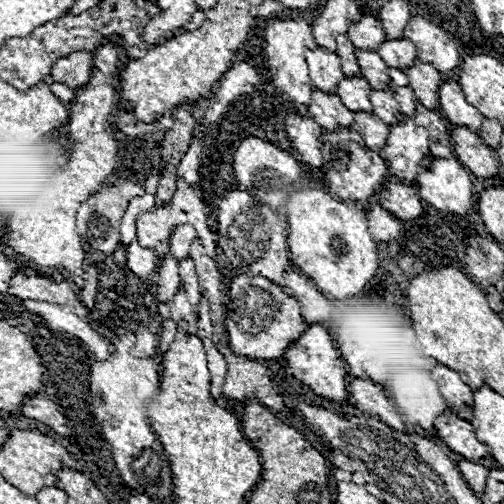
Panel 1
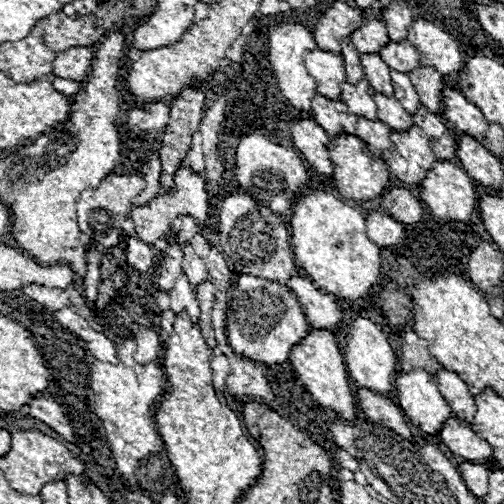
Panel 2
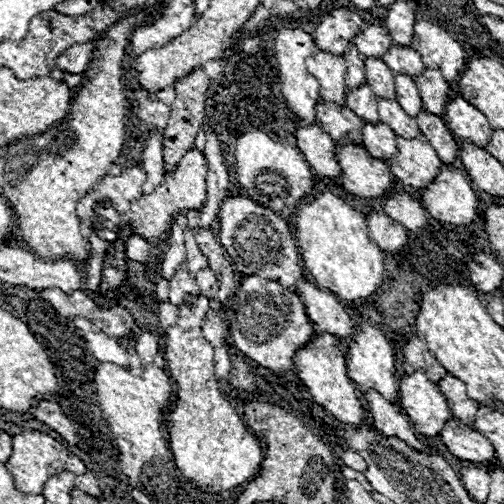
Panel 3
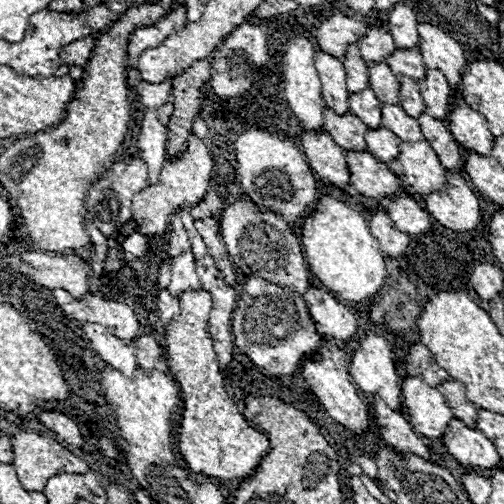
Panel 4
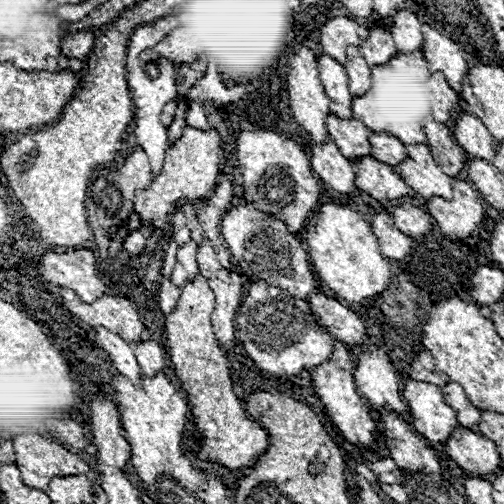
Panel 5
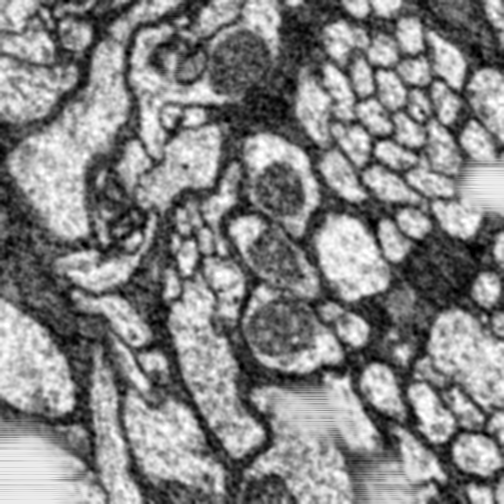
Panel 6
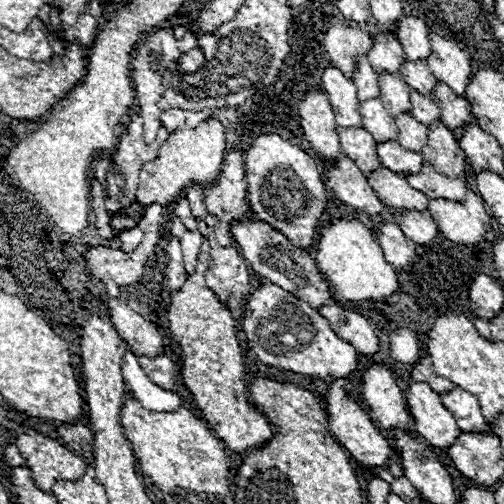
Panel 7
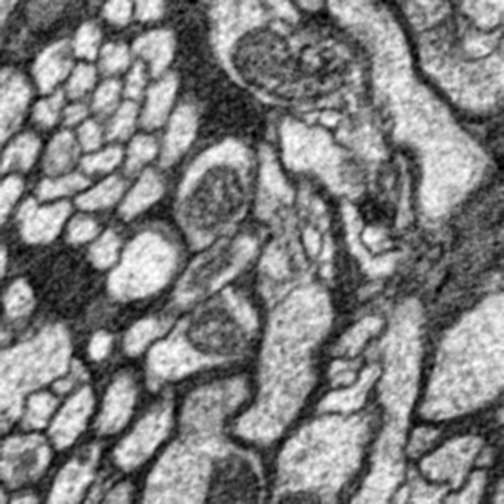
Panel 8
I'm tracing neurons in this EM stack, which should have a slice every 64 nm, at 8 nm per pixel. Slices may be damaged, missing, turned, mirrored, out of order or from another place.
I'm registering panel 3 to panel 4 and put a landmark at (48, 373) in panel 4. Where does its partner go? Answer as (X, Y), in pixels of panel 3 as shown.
(48, 373)

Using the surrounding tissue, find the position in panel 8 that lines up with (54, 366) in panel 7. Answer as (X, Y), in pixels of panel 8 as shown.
(449, 366)

